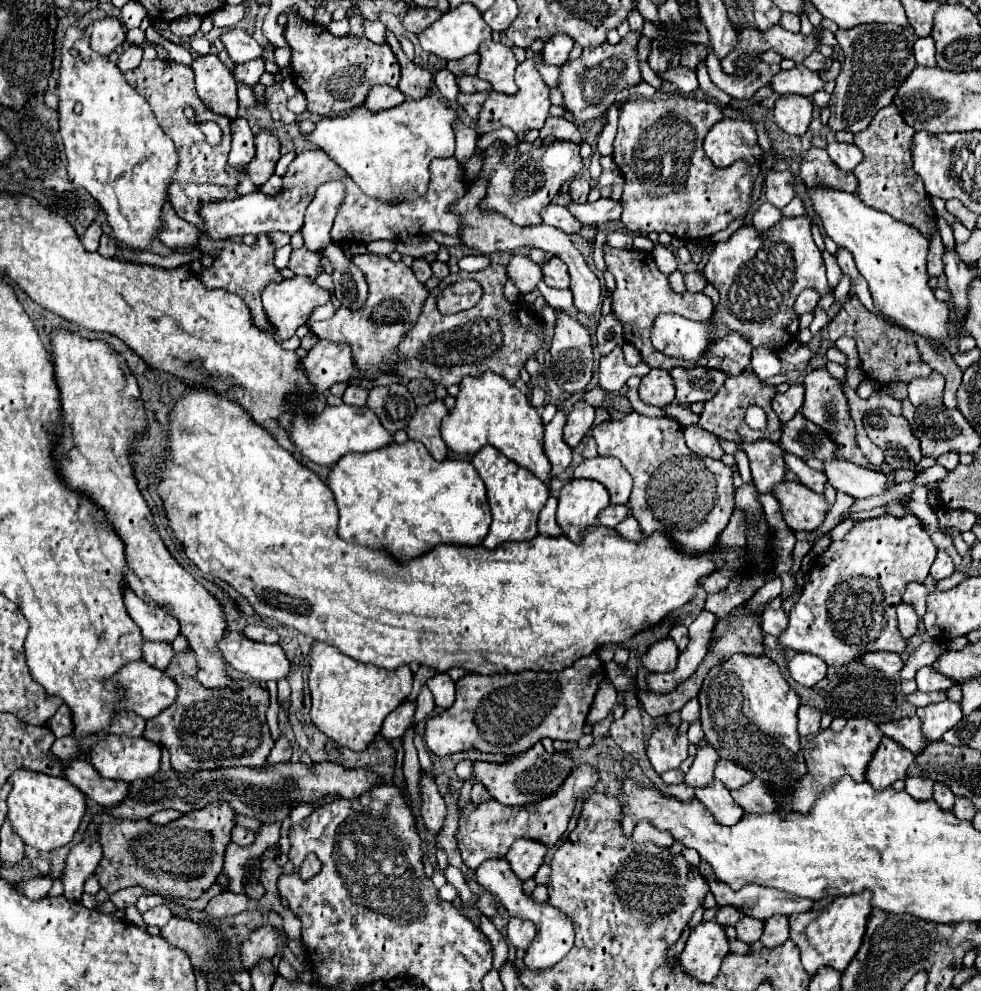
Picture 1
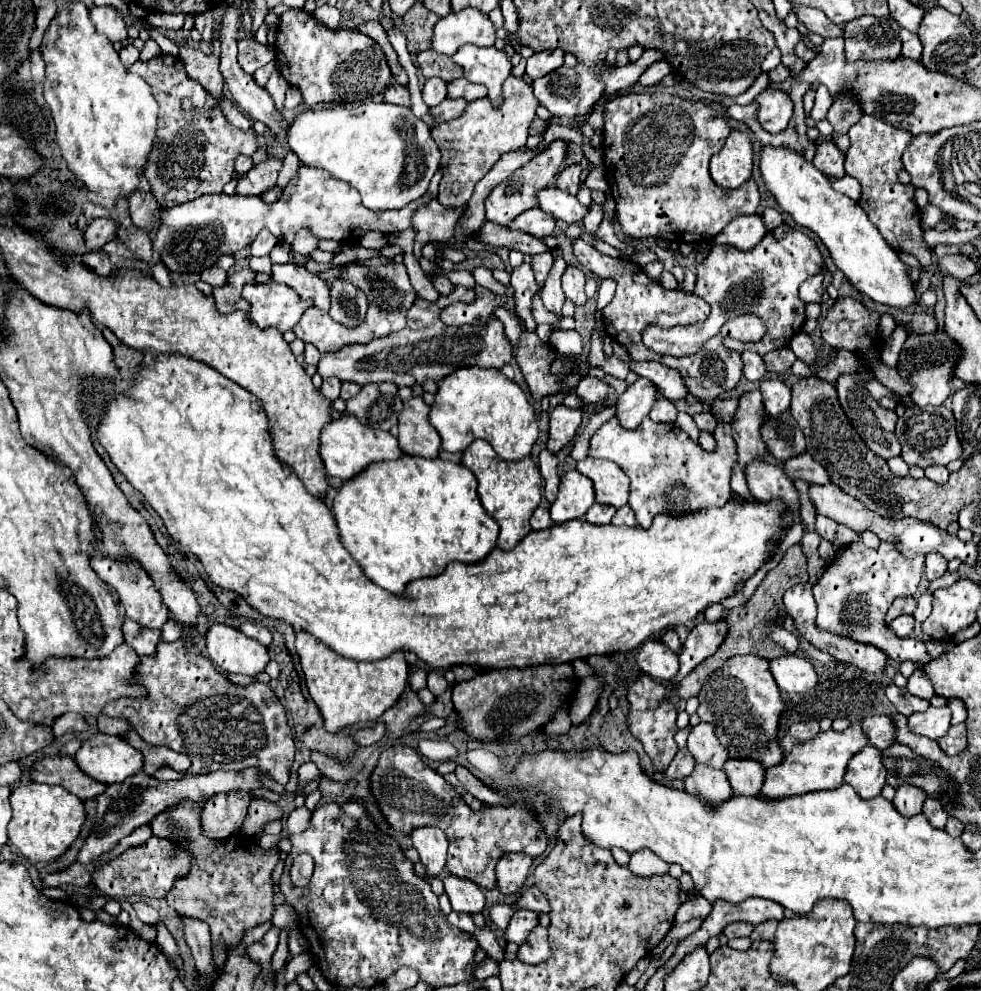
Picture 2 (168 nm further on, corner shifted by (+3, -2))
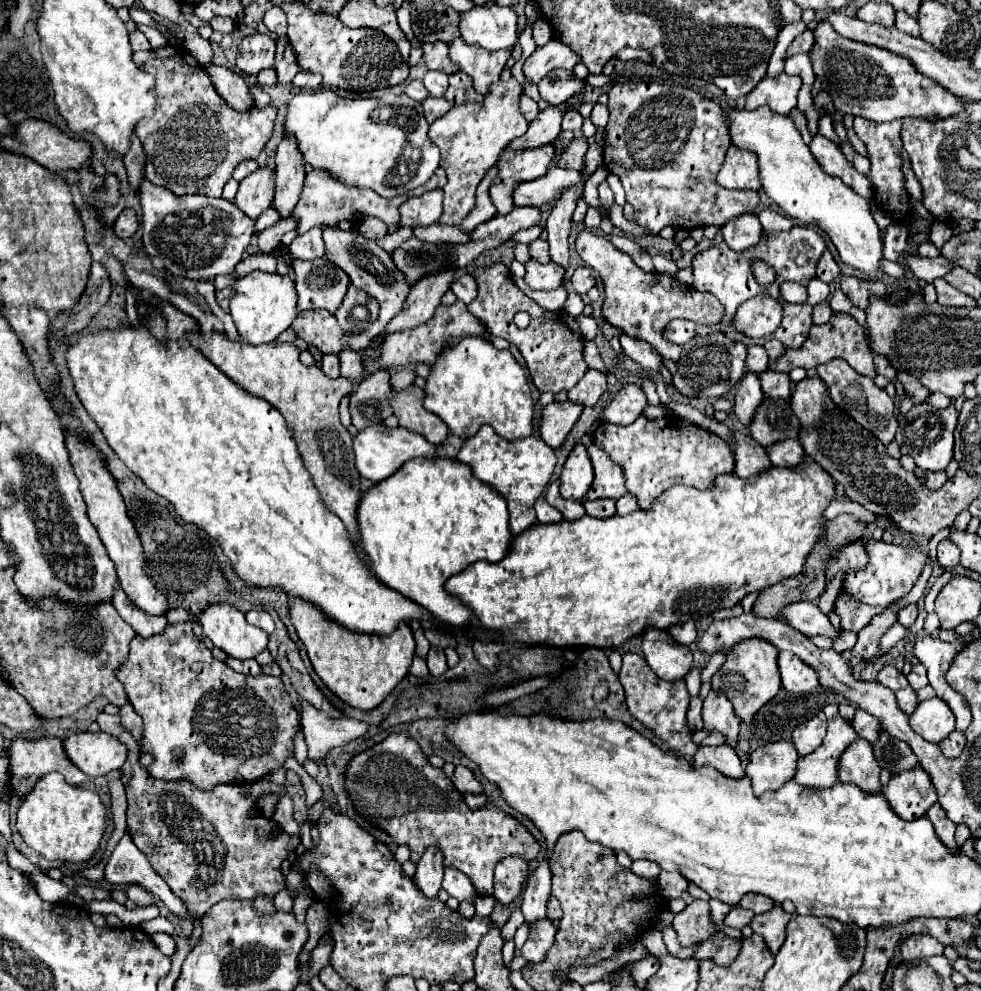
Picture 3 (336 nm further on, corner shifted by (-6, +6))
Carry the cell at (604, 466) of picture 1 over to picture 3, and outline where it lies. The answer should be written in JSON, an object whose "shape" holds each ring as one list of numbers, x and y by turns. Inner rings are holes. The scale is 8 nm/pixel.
{"shape":[[588,446,588,456,594,466,594,482,592,490,586,494,588,500,598,500,598,498,612,498,620,500,626,490,624,486,624,470,612,462,598,446]]}

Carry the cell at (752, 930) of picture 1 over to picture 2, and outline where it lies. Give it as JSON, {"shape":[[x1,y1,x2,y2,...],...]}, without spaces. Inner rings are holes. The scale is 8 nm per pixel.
{"shape":[[731,922,723,928,723,934,727,938,739,938,739,936,749,936,753,930,753,924,749,922]]}

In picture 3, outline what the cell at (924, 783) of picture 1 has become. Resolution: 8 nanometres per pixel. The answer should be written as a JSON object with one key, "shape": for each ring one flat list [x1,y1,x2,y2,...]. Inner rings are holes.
{"shape":[[920,766,910,772,894,774,882,792,892,810,904,820,916,820,924,816,926,810,936,802,936,790]]}

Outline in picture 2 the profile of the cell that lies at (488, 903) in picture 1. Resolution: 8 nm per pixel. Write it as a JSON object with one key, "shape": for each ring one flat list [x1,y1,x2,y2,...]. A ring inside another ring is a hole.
{"shape":[[447,876,443,878,443,884,445,884,445,894,449,896,455,912,467,912,467,914,483,912,485,896,473,882,467,882,455,876]]}

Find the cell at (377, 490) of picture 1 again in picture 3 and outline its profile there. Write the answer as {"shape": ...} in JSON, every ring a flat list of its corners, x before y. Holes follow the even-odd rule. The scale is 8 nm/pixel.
{"shape":[[414,458,390,478,368,488,358,504,358,532,360,546,370,558,378,580,406,594,406,598,412,598,450,626,468,626,474,614,458,598,446,594,444,582,476,560,502,560,512,544,506,500,488,484,480,482,468,464,452,458]]}

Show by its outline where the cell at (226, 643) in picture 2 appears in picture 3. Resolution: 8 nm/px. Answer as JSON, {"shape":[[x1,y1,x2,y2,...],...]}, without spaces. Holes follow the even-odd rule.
{"shape":[[212,604,198,620,214,646,224,650,230,658,248,660,266,650,268,634,258,626,248,624,244,614,230,604]]}

